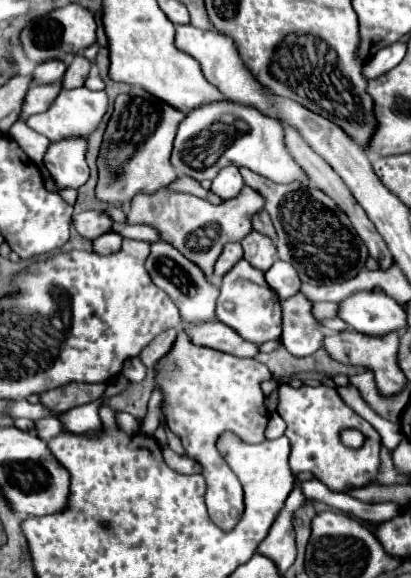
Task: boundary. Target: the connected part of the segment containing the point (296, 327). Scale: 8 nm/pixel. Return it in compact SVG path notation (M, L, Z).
M304 293L282 301L282 343L296 357L314 355L324 341L322 325L314 317L312 305Z

